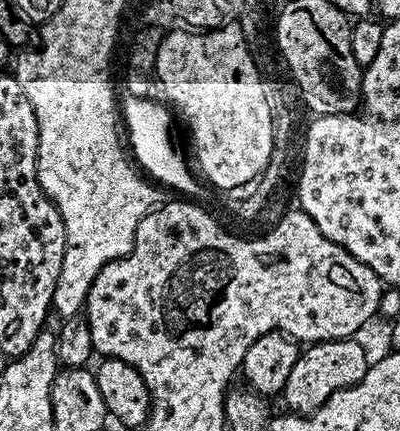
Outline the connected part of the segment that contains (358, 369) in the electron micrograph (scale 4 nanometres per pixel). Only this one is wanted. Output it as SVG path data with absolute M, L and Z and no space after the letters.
M353 339L326 340L319 344L309 344L301 351L298 362L294 362L294 370L290 370L290 378L286 378L286 386L282 399L288 403L287 411L292 414L310 414L318 410L340 388L349 388L357 384L368 372L362 349Z

